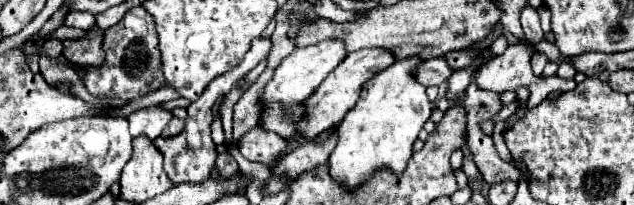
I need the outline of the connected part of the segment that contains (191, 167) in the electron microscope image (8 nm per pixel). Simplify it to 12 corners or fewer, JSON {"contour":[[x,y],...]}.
{"contour":[[254,38],[234,70],[188,106],[186,128],[156,138],[172,184],[202,182],[216,160],[212,106],[272,48]]}

